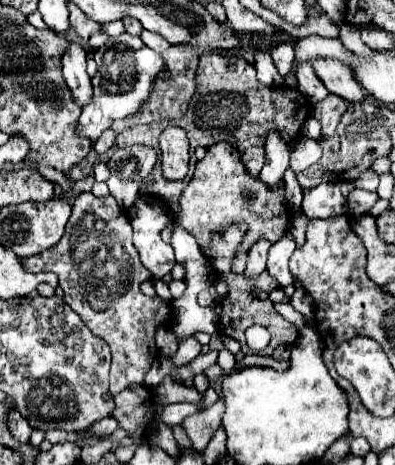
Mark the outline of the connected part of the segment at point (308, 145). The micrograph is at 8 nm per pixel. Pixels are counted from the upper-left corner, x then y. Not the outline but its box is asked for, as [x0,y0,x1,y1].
[291,138,321,172]

